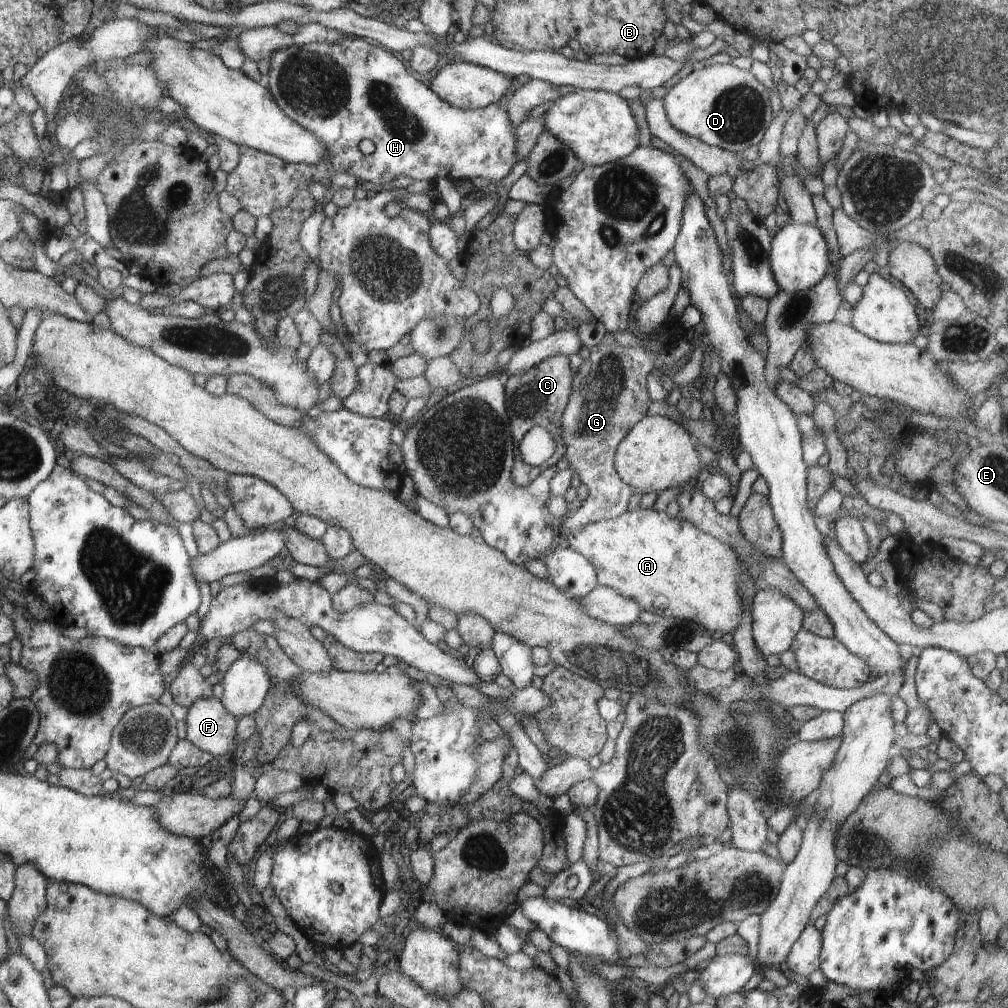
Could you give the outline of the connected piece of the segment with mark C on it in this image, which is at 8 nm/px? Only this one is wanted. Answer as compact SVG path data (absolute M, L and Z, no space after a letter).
M554 355L546 360L540 362L536 366L533 366L526 373L521 375L514 375L509 377L505 383L505 397L506 397L506 408L508 409L509 425L511 426L511 435L514 436L513 442L520 442L524 435L533 426L539 426L545 428L550 432L550 434L555 438L556 450L555 453L541 464L540 468L537 466L530 466L529 464L522 463L518 464L518 454L516 454L516 464L514 463L513 469L511 470L512 478L518 486L528 485L533 478L539 475L539 469L547 469L548 467L554 467L556 463L565 456L566 445L564 441L561 440L561 418L563 417L563 412L565 406L568 402L568 397L570 396L570 384L573 383L573 372L570 369L569 356L566 355Z

